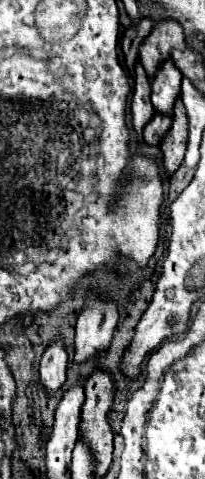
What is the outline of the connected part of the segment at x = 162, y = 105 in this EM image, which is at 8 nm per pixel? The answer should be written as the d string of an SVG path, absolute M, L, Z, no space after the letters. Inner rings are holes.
M167 60L163 68L159 68L159 76L155 76L151 88L151 102L155 110L165 116L173 116L175 102L181 94L181 72L173 66L171 60Z

